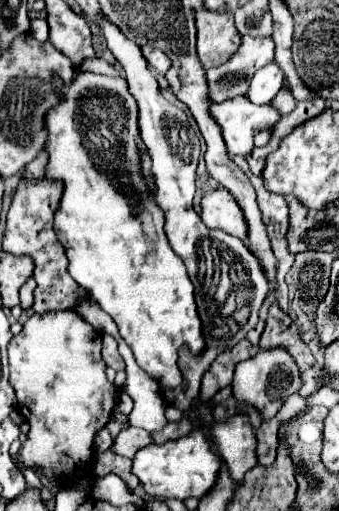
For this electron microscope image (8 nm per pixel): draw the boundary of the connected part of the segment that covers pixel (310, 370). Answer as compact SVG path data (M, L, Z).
M273 304L271 310L269 310L267 326L265 326L265 332L261 336L261 344L259 346L263 350L285 348L295 358L295 362L297 362L297 366L301 370L303 386L301 386L299 394L301 396L309 396L309 394L317 392L317 386L321 382L319 380L321 366L313 358L309 346L299 338L297 326L291 322L291 318L277 304Z

